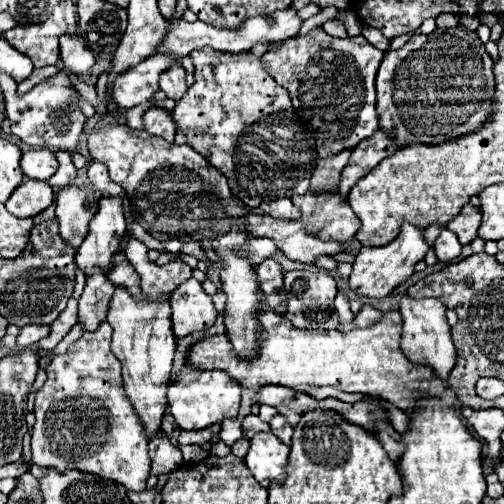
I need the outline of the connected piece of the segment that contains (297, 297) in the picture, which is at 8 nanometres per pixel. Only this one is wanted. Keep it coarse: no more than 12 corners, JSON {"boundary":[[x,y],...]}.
{"boundary":[[326,270],[284,274],[286,318],[336,330],[336,282]]}

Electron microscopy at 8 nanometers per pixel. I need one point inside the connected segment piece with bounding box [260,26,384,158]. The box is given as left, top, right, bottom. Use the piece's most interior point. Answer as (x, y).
(330, 80)

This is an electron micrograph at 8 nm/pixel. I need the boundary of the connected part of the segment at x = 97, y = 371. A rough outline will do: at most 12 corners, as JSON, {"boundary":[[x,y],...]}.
{"boundary":[[112,328],[46,366],[32,462],[146,488]]}

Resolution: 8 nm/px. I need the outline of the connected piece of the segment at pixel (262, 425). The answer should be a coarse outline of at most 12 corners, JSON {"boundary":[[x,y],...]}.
{"boundary":[[246,416],[242,422],[244,436],[270,430],[258,416]]}

